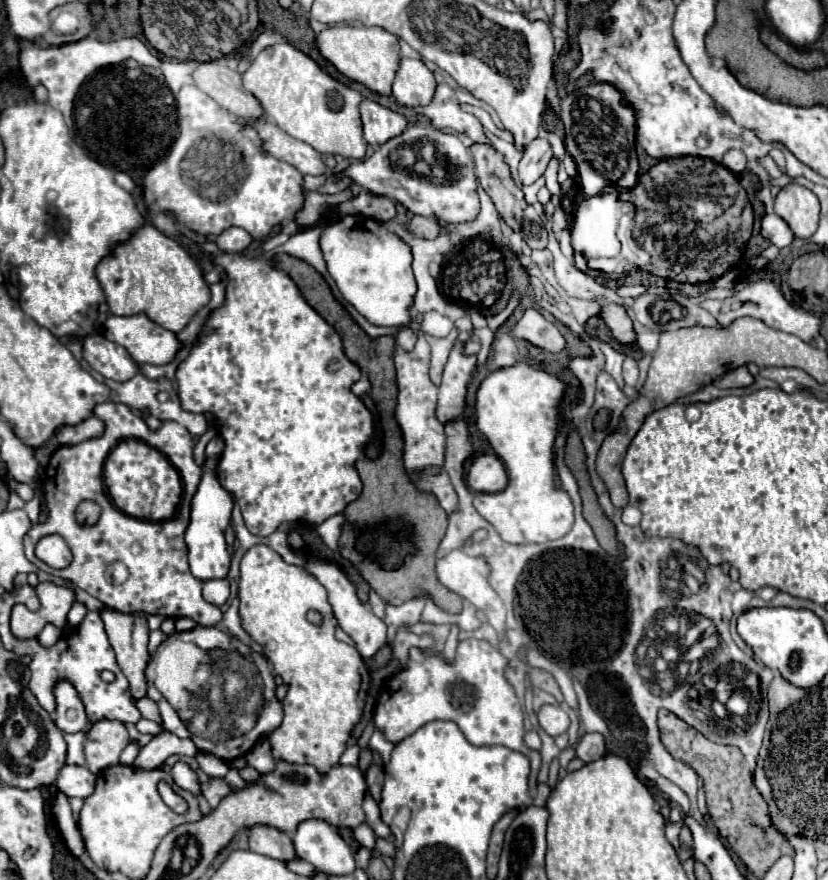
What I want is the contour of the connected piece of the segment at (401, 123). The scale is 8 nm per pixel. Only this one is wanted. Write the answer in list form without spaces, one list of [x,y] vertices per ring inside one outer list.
[[[362,100],[360,104],[364,138],[368,144],[384,144],[394,136],[400,136],[406,128],[406,118],[390,108],[380,106],[372,100]]]

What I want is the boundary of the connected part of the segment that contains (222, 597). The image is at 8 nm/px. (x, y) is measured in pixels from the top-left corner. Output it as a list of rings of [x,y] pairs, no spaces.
[[[208,580],[204,582],[204,600],[214,604],[214,606],[222,606],[230,596],[230,584],[228,580]]]

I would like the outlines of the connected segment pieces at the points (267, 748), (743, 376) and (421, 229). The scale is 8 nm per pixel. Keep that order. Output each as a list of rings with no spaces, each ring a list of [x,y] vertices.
[[[268,738],[258,740],[244,758],[246,758],[246,762],[248,762],[250,766],[254,766],[260,774],[262,774],[262,772],[270,772],[270,768],[274,768],[274,764],[276,764],[276,760],[272,758],[272,746],[270,746],[270,740],[268,740]]]
[[[740,366],[736,370],[728,370],[724,376],[716,378],[712,384],[718,388],[744,388],[744,386],[750,386],[752,382],[754,382],[754,378],[748,372],[748,368]]]
[[[416,216],[416,218],[410,222],[410,228],[412,228],[412,232],[414,232],[416,236],[420,236],[420,238],[436,238],[438,232],[440,232],[438,224],[434,224],[432,220],[428,220],[428,218],[424,218],[424,216]]]

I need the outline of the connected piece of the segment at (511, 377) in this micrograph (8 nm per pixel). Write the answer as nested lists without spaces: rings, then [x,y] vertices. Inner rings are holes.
[[[526,362],[488,374],[478,390],[476,424],[496,456],[508,466],[508,486],[496,494],[476,494],[476,510],[510,544],[538,544],[566,536],[574,524],[574,508],[566,492],[554,488],[552,446],[558,432],[558,408],[566,400],[562,380]]]

